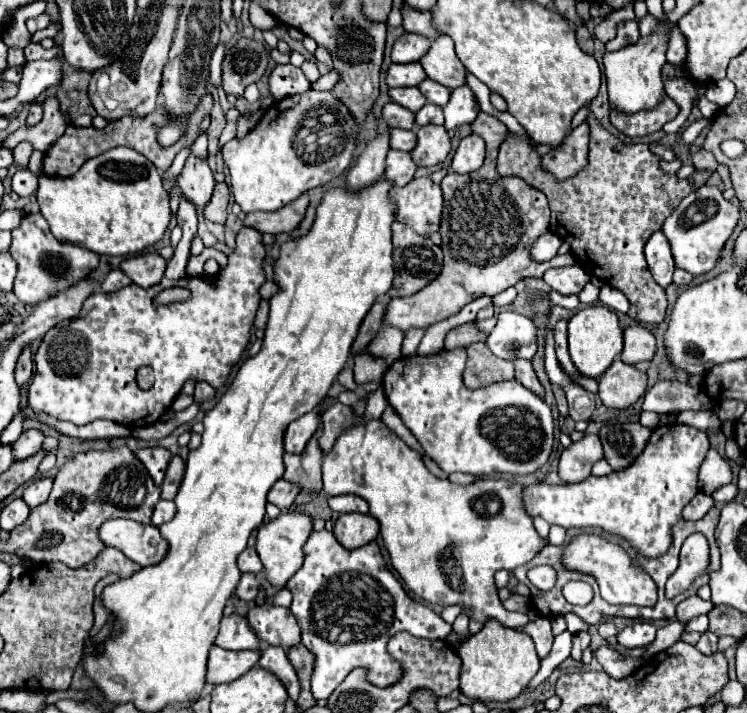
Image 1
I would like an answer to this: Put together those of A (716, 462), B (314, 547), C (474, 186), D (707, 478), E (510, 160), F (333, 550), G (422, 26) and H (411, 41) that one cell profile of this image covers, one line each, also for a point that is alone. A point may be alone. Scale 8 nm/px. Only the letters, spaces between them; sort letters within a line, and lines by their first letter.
A D
B F
C
E
G
H

